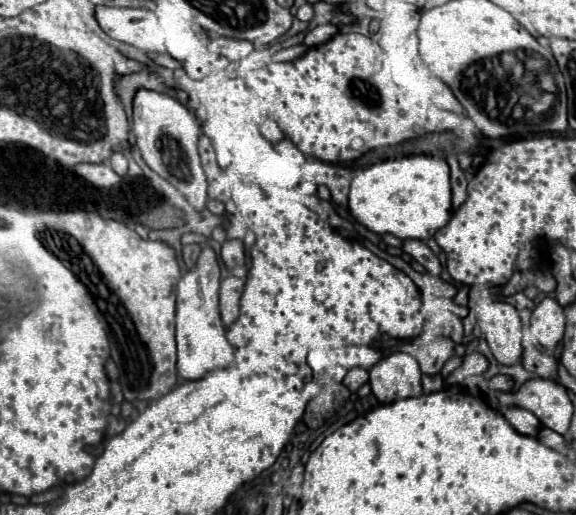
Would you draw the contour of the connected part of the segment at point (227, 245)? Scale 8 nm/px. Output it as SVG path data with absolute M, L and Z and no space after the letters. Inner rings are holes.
M226 240L222 244L220 256L222 256L228 270L232 270L234 266L242 266L246 262L246 252L244 252L242 240Z

